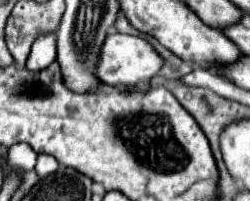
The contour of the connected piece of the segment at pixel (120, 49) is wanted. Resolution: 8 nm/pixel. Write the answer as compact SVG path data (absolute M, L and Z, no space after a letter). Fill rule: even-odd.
M110 32L110 34L106 34L106 40L102 44L94 74L100 80L104 80L106 84L114 84L114 86L128 86L130 84L130 86L134 86L140 82L148 82L154 76L154 72L158 72L158 68L162 68L162 58L146 40L142 40L140 36Z

